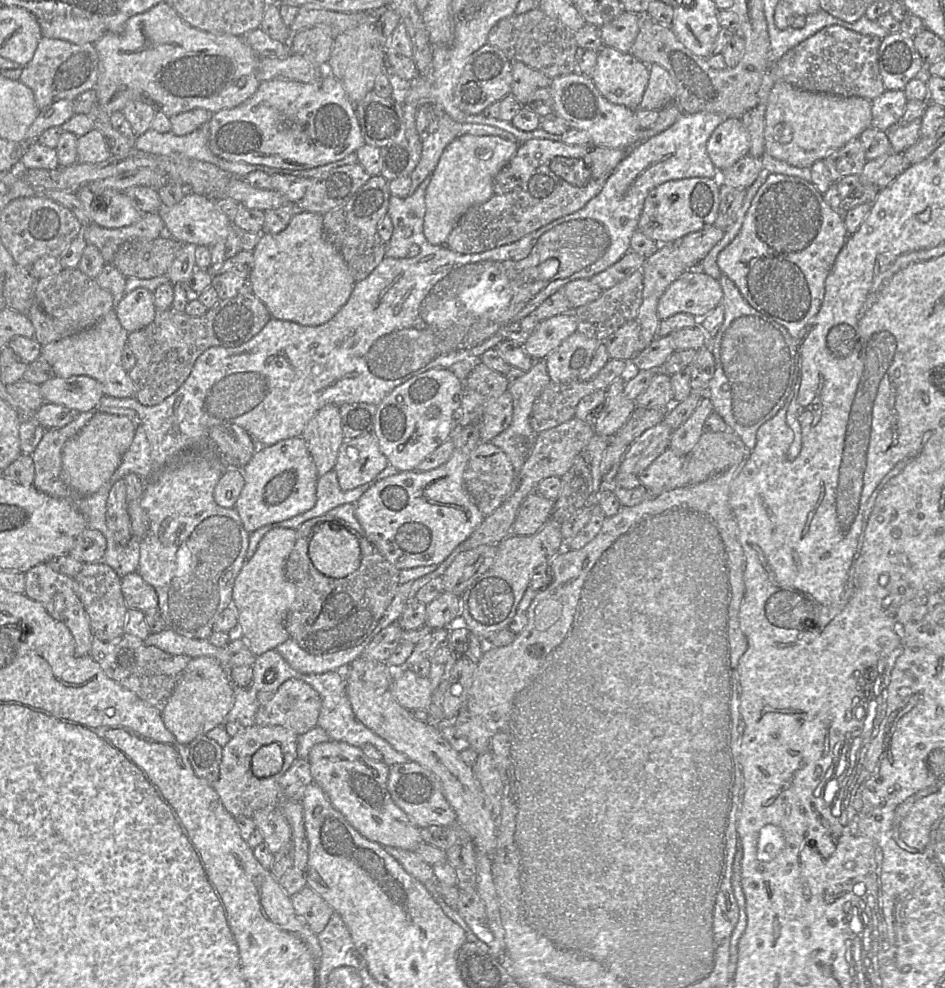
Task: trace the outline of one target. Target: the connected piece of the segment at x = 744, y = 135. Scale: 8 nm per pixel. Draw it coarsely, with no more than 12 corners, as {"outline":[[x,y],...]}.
{"outline":[[725,118],[707,142],[718,171],[749,154],[740,118]]}

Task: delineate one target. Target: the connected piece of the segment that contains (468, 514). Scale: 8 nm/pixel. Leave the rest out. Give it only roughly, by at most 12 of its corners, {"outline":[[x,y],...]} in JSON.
{"outline":[[479,420],[428,471],[399,471],[355,503],[397,569],[438,565],[484,515],[464,485]]}

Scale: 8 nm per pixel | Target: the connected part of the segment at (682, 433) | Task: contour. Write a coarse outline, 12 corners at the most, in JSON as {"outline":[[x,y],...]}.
{"outline":[[707,395],[672,432],[669,448],[687,456],[713,412]]}

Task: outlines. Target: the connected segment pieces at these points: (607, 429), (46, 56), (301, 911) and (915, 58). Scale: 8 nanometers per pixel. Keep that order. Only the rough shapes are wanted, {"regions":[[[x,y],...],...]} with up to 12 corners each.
{"regions":[[[618,378],[594,415],[595,434],[613,437],[636,409]],[[42,37],[19,81],[39,110],[95,87],[93,43]],[[309,886],[291,896],[296,915],[316,935],[333,908]],[[913,38],[881,39],[878,63],[886,90],[904,91],[926,74]]]}

